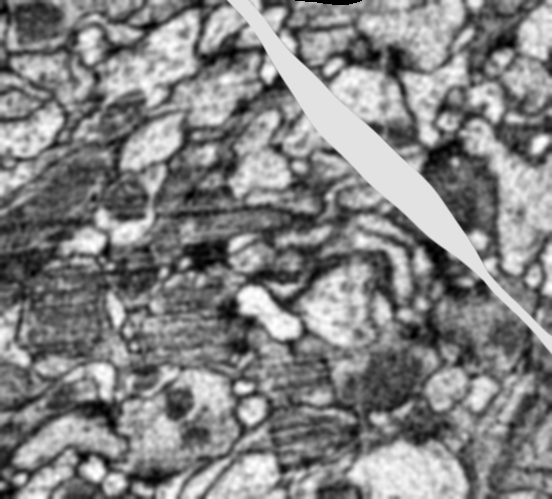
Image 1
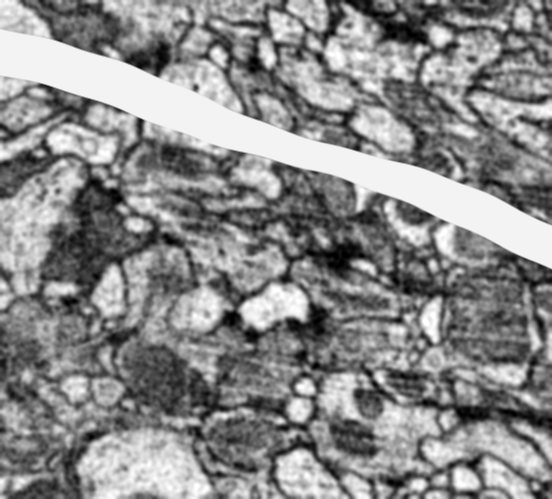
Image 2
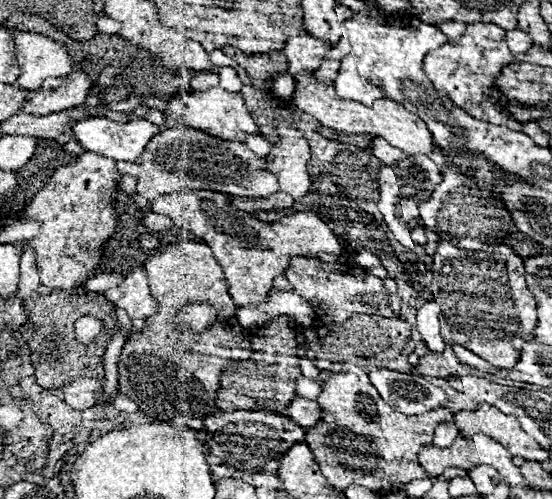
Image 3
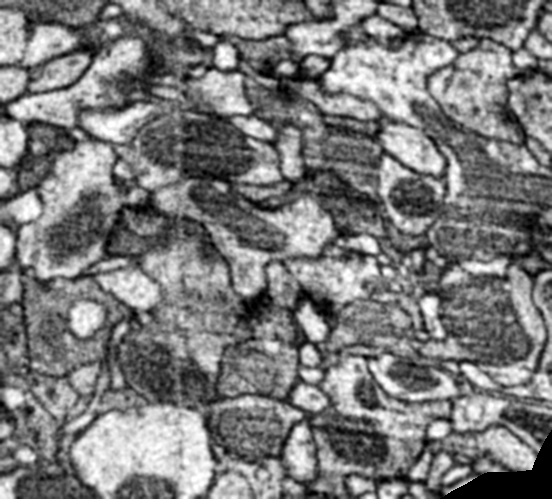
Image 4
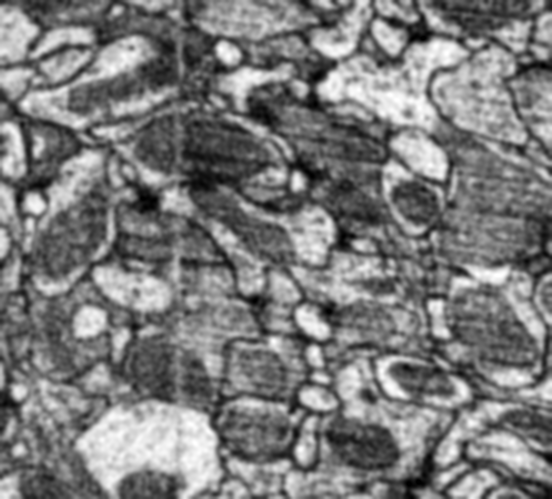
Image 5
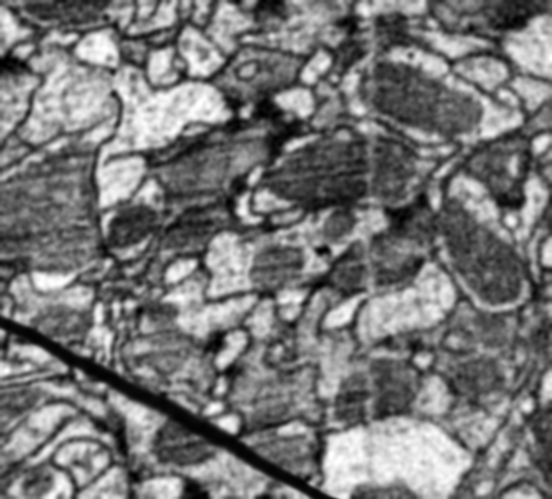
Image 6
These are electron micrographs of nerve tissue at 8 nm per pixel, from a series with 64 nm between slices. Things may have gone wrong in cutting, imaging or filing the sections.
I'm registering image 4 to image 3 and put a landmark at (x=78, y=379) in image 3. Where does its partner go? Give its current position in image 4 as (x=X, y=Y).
(x=74, y=364)

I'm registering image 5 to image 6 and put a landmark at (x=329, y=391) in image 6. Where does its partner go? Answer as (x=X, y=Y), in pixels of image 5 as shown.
(x=218, y=369)

